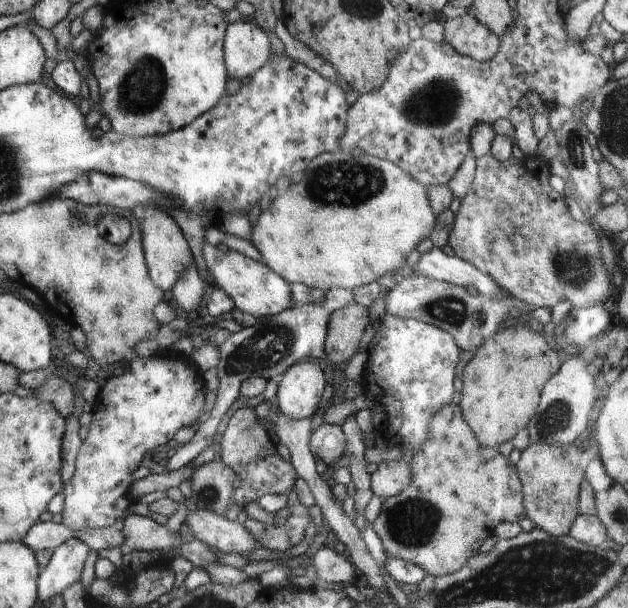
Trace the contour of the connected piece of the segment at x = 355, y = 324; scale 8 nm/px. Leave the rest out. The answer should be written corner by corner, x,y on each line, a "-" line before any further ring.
353,303
347,308
340,308
331,314
329,332
324,342
325,352
334,364
346,365
353,358
359,340
369,324
367,310
361,304

